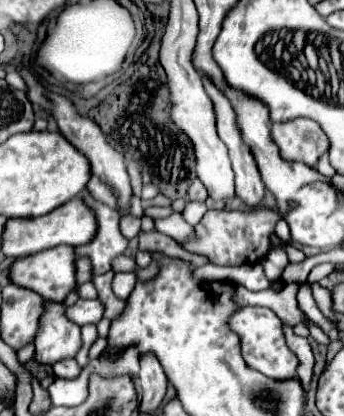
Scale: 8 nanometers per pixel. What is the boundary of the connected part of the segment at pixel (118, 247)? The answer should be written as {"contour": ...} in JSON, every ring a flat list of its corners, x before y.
{"contour":[[84,188,82,200,92,210,96,218,96,236,84,246,74,246,76,258,90,258,92,264,92,278,110,270,110,262,114,256,122,254,128,246,128,240,120,234,118,228,118,212,104,202,92,198,92,194]]}

